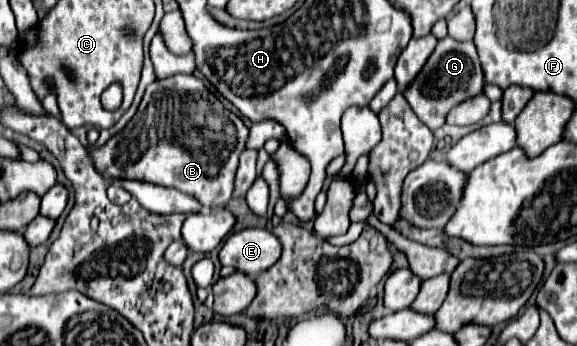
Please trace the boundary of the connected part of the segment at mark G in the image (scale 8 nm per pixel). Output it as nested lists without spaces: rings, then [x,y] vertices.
[[[445,37],[437,43],[433,55],[429,57],[425,69],[419,73],[417,81],[405,89],[405,97],[409,105],[413,107],[415,115],[431,129],[439,129],[445,123],[445,117],[449,109],[471,95],[479,95],[483,89],[483,71],[477,57],[477,47],[473,41],[455,41],[451,37]]]

